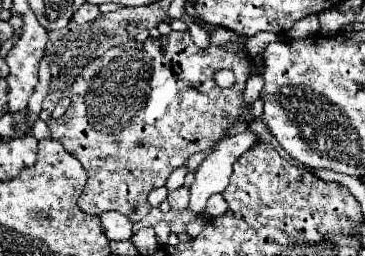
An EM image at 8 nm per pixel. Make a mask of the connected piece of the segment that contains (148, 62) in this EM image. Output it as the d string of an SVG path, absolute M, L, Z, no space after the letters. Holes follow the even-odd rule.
M171 32L161 40L147 38L143 44L131 40L113 46L105 52L105 56L91 60L71 84L71 106L67 112L57 120L49 120L51 138L61 142L63 148L73 154L89 174L77 202L79 208L95 216L107 210L117 210L133 222L141 220L151 210L147 208L149 192L163 186L175 168L183 166L191 154L207 150L213 142L225 136L229 126L241 116L245 116L247 122L253 120L251 106L243 104L243 88L249 70L251 58L247 48L241 44L231 42L225 46L209 44L207 48L197 48L189 32ZM221 68L235 70L235 86L219 88L215 84L213 74Z

